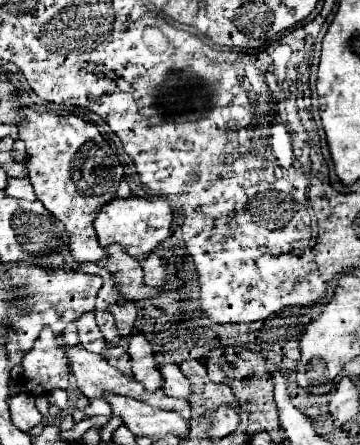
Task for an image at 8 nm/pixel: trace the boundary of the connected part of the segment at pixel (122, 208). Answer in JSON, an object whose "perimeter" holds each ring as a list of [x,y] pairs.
{"perimeter":[[[113,198],[101,208],[101,214],[95,220],[95,232],[99,238],[99,244],[103,248],[109,248],[111,244],[119,244],[125,248],[125,252],[137,260],[147,258],[157,244],[161,244],[171,234],[171,220],[173,212],[171,206],[165,200],[147,200],[147,198]]]}

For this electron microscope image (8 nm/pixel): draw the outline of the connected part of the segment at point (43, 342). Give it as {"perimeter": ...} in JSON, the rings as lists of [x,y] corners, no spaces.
{"perimeter":[[[43,328],[33,347],[23,358],[23,386],[35,396],[45,396],[55,388],[67,388],[69,364],[59,349],[56,334]]]}

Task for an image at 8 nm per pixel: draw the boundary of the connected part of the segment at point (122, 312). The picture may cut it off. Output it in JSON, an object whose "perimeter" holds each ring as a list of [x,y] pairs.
{"perimeter":[[[125,302],[125,304],[113,304],[109,306],[109,312],[113,314],[115,318],[115,324],[119,328],[121,336],[129,336],[135,328],[135,322],[137,322],[137,306],[133,302]]]}

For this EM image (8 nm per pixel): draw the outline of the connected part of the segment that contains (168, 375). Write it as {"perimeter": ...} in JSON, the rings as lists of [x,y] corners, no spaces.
{"perimeter":[[[159,364],[159,372],[165,378],[165,394],[173,398],[189,398],[191,396],[191,382],[181,372],[177,364]]]}

